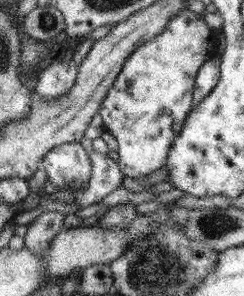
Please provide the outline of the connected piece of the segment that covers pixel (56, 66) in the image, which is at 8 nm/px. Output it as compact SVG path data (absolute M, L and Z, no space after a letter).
M55 58L51 64L40 70L40 74L38 73L35 91L46 100L60 98L73 88L77 67L72 59L64 62Z

